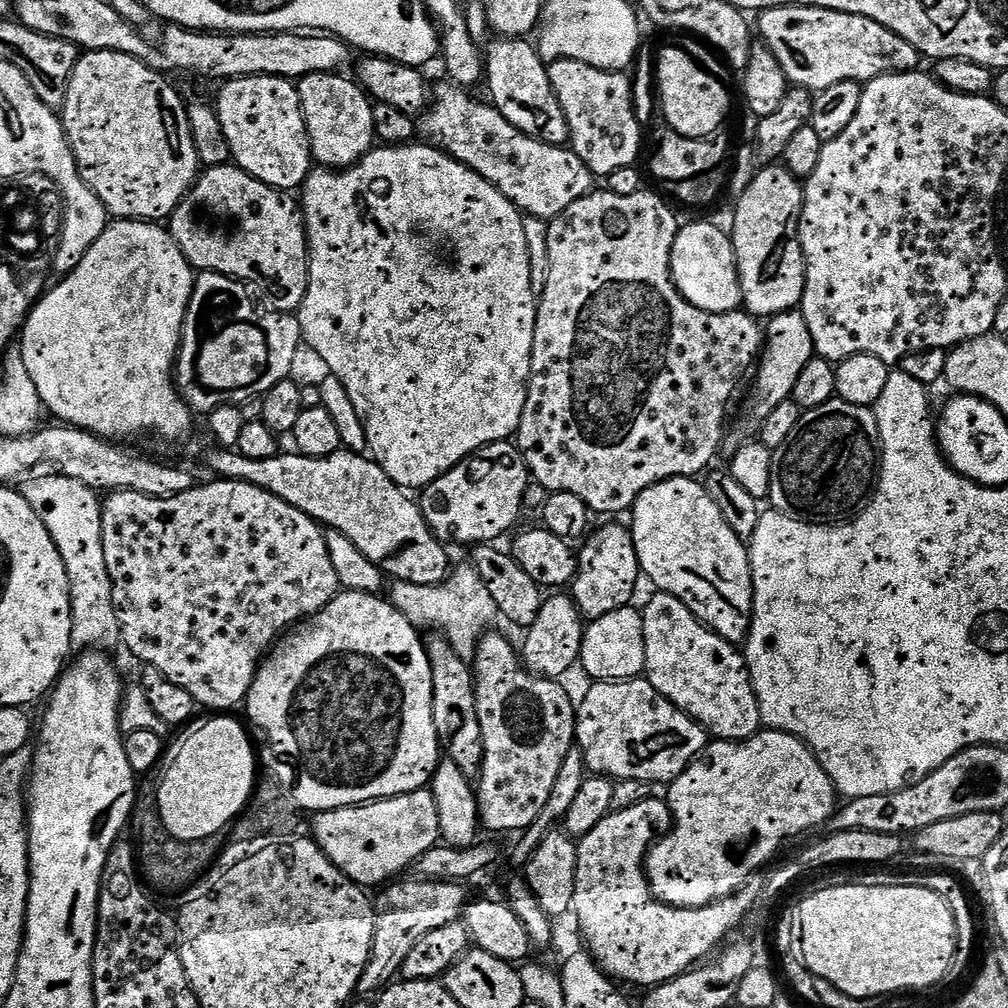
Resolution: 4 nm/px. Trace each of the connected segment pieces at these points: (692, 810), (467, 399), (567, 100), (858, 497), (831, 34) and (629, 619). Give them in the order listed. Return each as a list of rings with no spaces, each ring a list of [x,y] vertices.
[[[761,730],[749,740],[718,740],[713,739],[708,747],[693,760],[692,765],[667,785],[666,799],[668,809],[672,811],[672,831],[663,833],[652,845],[646,861],[646,871],[648,882],[652,886],[652,895],[657,900],[663,901],[675,908],[701,908],[710,906],[719,900],[725,900],[728,896],[733,896],[739,892],[745,884],[753,879],[755,872],[760,872],[780,851],[784,848],[787,840],[796,840],[803,832],[812,832],[815,828],[820,828],[824,823],[831,821],[838,811],[838,793],[832,780],[822,770],[818,758],[803,744],[797,736],[791,736],[785,732],[774,732],[771,730]]]
[[[409,142],[397,144],[395,146],[376,146],[372,151],[366,153],[350,168],[333,170],[323,166],[317,167],[308,173],[307,180],[302,185],[304,200],[302,196],[302,211],[304,214],[304,226],[308,230],[308,289],[304,295],[298,309],[298,319],[300,321],[300,335],[303,343],[308,344],[320,355],[322,363],[328,367],[327,371],[331,375],[337,376],[346,386],[346,394],[350,394],[350,402],[354,402],[354,410],[358,410],[358,418],[362,418],[362,426],[366,430],[368,439],[368,452],[371,459],[380,465],[380,469],[398,485],[405,490],[422,490],[430,482],[437,480],[442,474],[460,463],[470,455],[479,453],[481,448],[487,444],[497,444],[500,440],[508,440],[515,437],[516,428],[520,425],[522,410],[526,406],[526,394],[528,393],[528,380],[532,376],[532,347],[534,346],[534,326],[536,325],[536,306],[538,303],[538,293],[532,288],[532,271],[530,270],[530,250],[526,250],[526,230],[524,229],[524,216],[520,209],[515,208],[506,197],[486,178],[482,178],[474,170],[470,170],[462,162],[458,162],[454,157],[442,149],[433,146],[431,143]]]
[[[577,60],[548,64],[550,86],[566,114],[572,151],[586,162],[593,177],[606,178],[614,170],[631,168],[640,156],[640,120],[632,101],[632,84],[624,72],[607,72]]]
[[[833,398],[822,406],[801,411],[790,438],[775,449],[770,474],[771,507],[784,516],[809,522],[848,522],[867,510],[876,490],[880,471],[880,431],[871,407],[854,406]]]
[[[786,6],[785,8],[771,8],[759,13],[758,20],[760,20],[760,32],[758,28],[758,36],[760,34],[761,38],[764,39],[761,40],[763,47],[769,48],[774,54],[774,58],[778,58],[778,66],[782,66],[789,85],[797,88],[806,88],[813,94],[826,90],[843,80],[867,82],[879,76],[889,76],[891,72],[914,72],[921,67],[922,57],[920,53],[917,52],[914,46],[910,46],[910,42],[906,42],[906,38],[902,38],[898,34],[886,30],[886,26],[882,26],[870,18],[862,18],[858,14],[842,14],[838,10],[822,10],[821,8],[807,8],[806,6]]]
[[[629,606],[622,610],[614,610],[611,614],[602,614],[602,618],[591,621],[584,629],[584,641],[580,651],[579,667],[596,682],[605,680],[634,680],[644,671],[646,662],[646,642],[644,641],[644,618],[635,607]]]

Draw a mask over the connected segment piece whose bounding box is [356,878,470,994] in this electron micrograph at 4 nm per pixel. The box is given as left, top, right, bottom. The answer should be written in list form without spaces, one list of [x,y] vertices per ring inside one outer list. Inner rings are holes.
[[[400,878],[389,883],[380,897],[375,897],[376,925],[374,926],[374,942],[372,956],[362,970],[362,978],[358,982],[356,992],[379,993],[385,986],[393,983],[400,976],[400,968],[406,962],[406,954],[414,950],[415,944],[430,934],[430,930],[438,930],[438,926],[446,926],[450,922],[461,919],[470,895],[463,883],[455,880],[429,880]]]

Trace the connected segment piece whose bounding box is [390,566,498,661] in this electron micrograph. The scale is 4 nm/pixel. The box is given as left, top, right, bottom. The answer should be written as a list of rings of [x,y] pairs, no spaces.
[[[471,566],[465,568],[453,567],[441,584],[422,586],[405,580],[395,581],[391,585],[390,603],[406,617],[418,630],[437,628],[439,635],[463,660],[471,661],[477,655],[478,649],[489,631],[492,619],[497,619],[498,613],[494,606],[494,598],[490,590],[486,590],[486,582]]]

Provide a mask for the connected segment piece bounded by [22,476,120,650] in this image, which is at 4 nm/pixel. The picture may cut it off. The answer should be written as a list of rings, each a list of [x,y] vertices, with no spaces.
[[[38,476],[28,478],[23,481],[22,491],[26,502],[30,502],[30,506],[38,514],[38,518],[42,518],[42,522],[46,526],[46,530],[50,530],[50,538],[54,538],[54,546],[58,546],[58,554],[62,554],[62,566],[66,566],[66,578],[70,582],[70,610],[72,611],[72,642],[77,649],[80,650],[108,650],[112,643],[120,640],[120,623],[118,622],[118,614],[112,605],[112,583],[110,582],[110,570],[106,570],[106,550],[102,550],[102,500],[95,488],[86,486],[82,482],[78,482],[74,478],[66,476]]]

